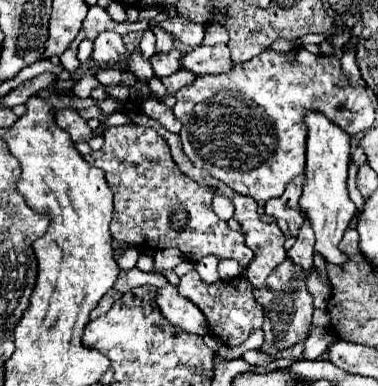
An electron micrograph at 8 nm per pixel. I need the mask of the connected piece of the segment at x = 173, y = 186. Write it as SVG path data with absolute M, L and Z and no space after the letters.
M137 124L111 126L105 130L103 140L105 140L103 148L85 156L85 160L105 172L105 180L107 180L109 188L113 190L115 216L111 220L111 234L117 242L135 244L135 246L143 246L143 248L157 248L157 250L173 246L173 248L179 248L185 254L185 258L191 262L199 262L203 256L209 256L209 254L217 256L219 260L225 260L225 258L237 260L237 262L241 262L241 268L245 268L247 262L251 262L253 254L245 246L243 234L233 232L227 226L227 222L221 220L213 212L213 206L211 206L213 188L201 186L197 182L193 182L189 176L185 176L175 166L167 142L153 128L145 128L145 126L137 126Z

